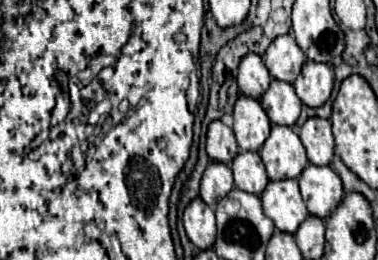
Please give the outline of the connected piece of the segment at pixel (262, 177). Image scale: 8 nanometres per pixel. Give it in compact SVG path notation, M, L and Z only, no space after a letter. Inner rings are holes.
M238 150L238 154L232 160L232 172L234 172L234 186L242 188L244 192L260 194L262 188L266 188L268 184L266 168L258 152Z

